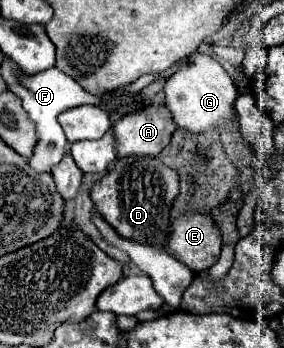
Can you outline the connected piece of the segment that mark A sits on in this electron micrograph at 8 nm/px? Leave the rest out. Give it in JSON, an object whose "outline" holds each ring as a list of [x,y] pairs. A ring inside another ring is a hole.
{"outline":[[[153,104],[149,110],[137,110],[137,114],[125,114],[125,118],[119,118],[113,126],[119,156],[157,156],[169,144],[175,130],[177,126],[173,126],[165,104]]]}

